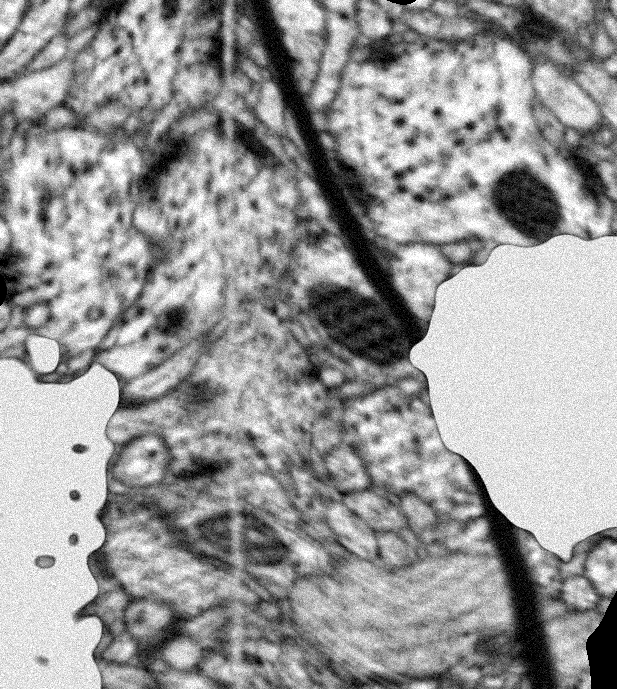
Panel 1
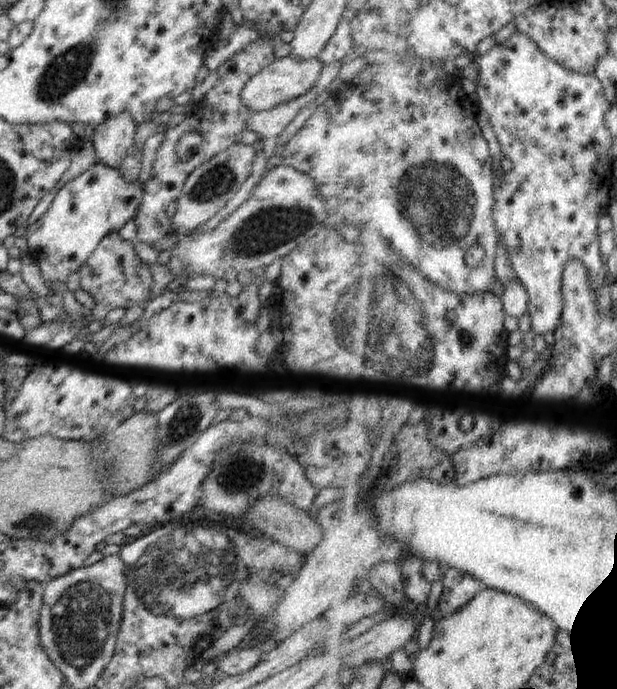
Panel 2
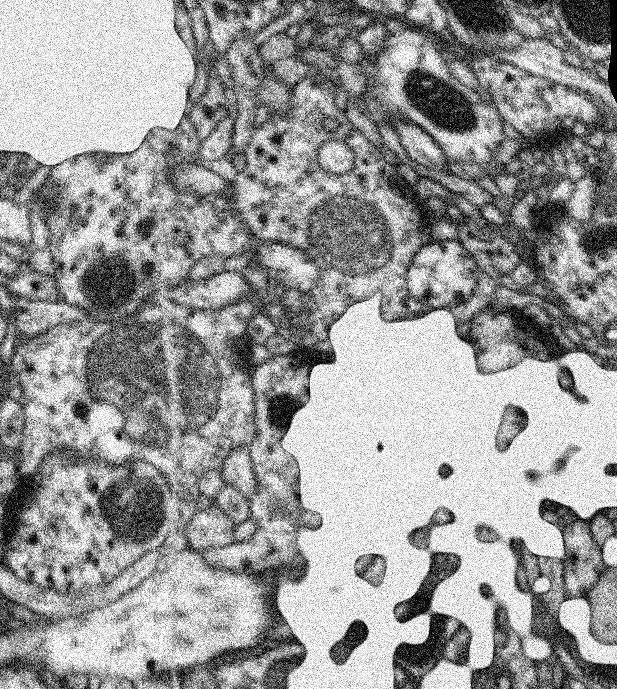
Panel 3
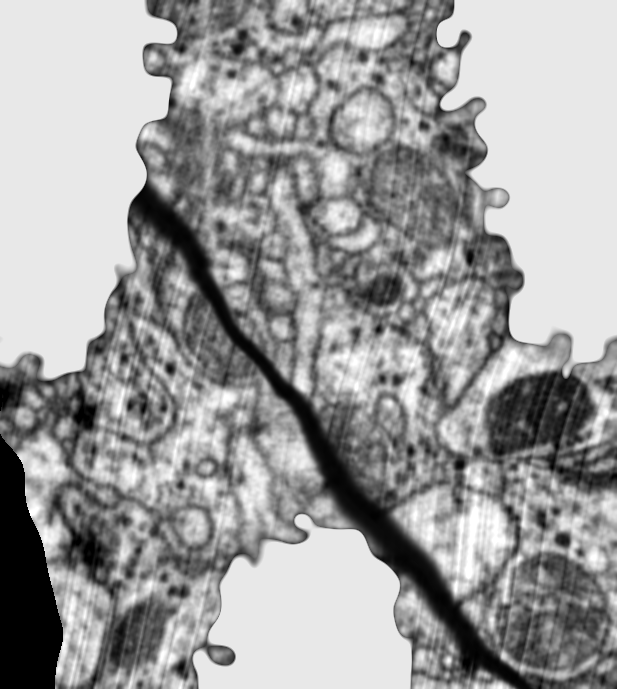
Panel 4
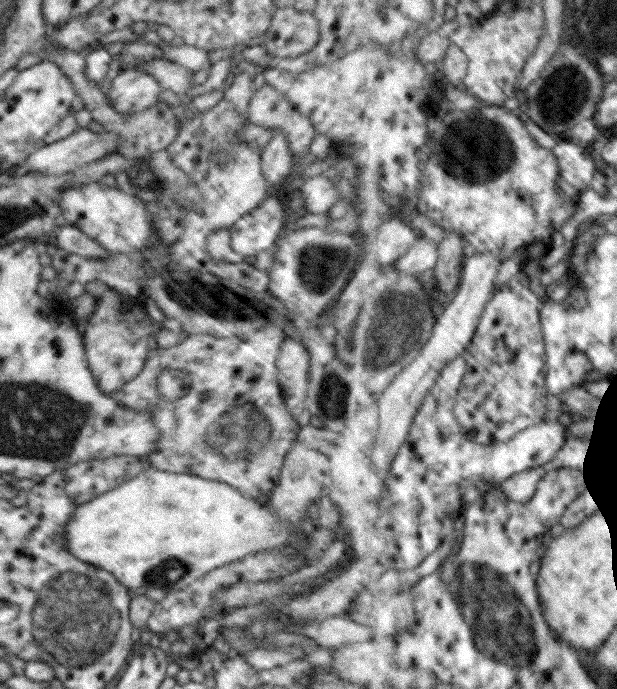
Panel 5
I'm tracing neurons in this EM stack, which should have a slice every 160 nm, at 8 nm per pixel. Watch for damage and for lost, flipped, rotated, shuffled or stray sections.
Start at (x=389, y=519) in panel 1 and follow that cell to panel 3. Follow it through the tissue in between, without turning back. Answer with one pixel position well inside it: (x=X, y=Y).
(x=238, y=470)

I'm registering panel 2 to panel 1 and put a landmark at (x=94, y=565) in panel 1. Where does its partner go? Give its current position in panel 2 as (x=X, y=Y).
(x=472, y=467)

